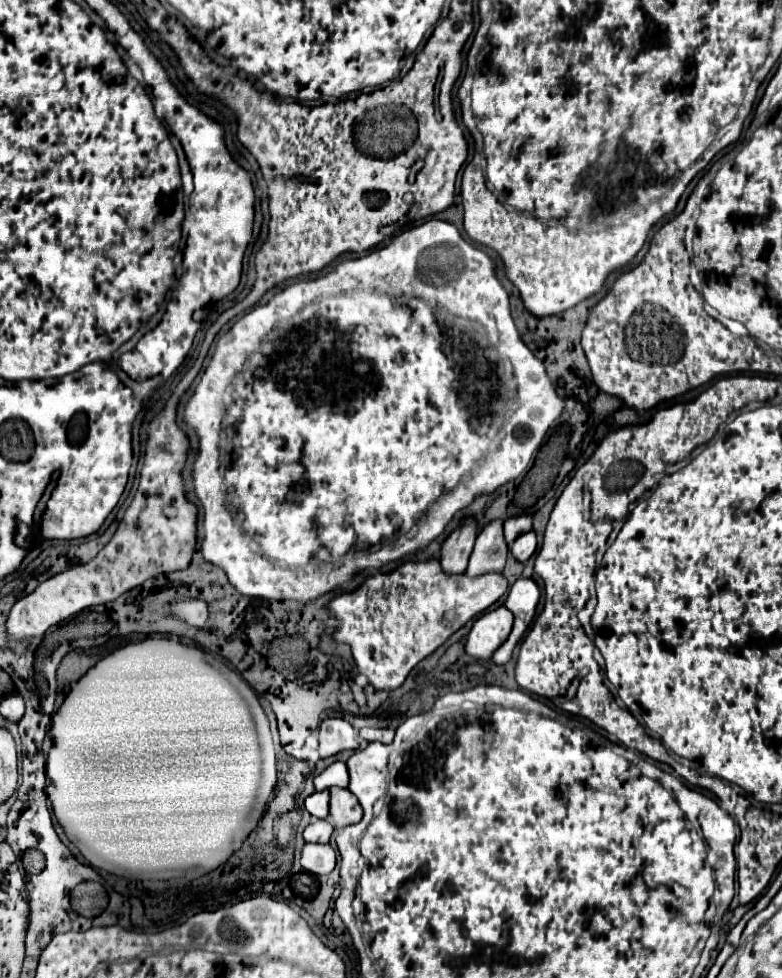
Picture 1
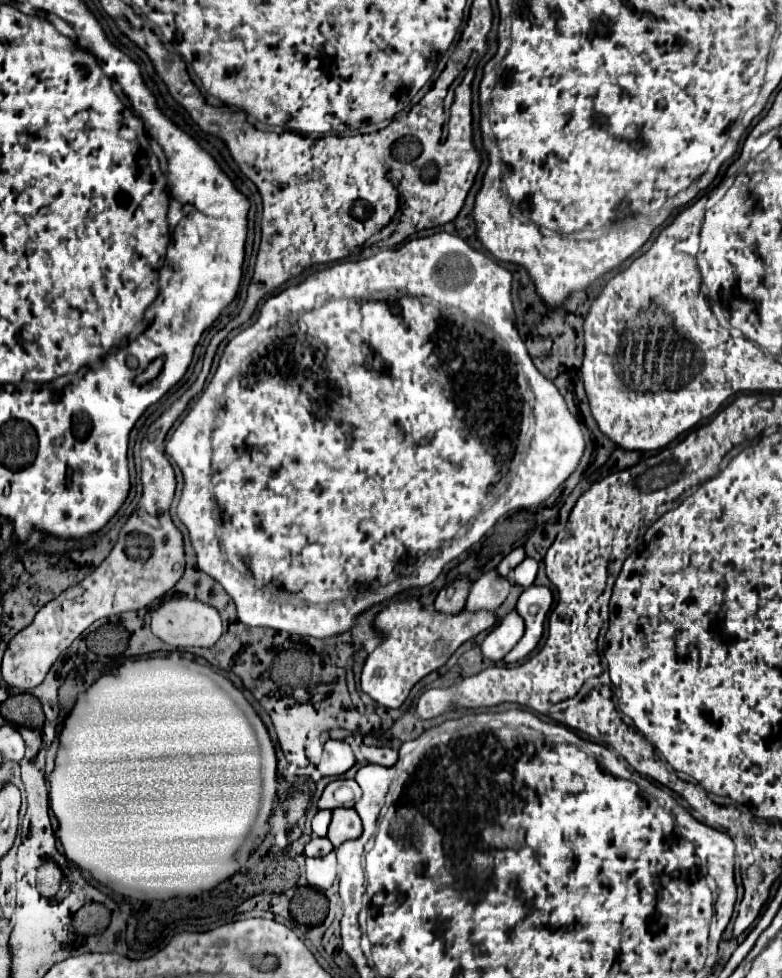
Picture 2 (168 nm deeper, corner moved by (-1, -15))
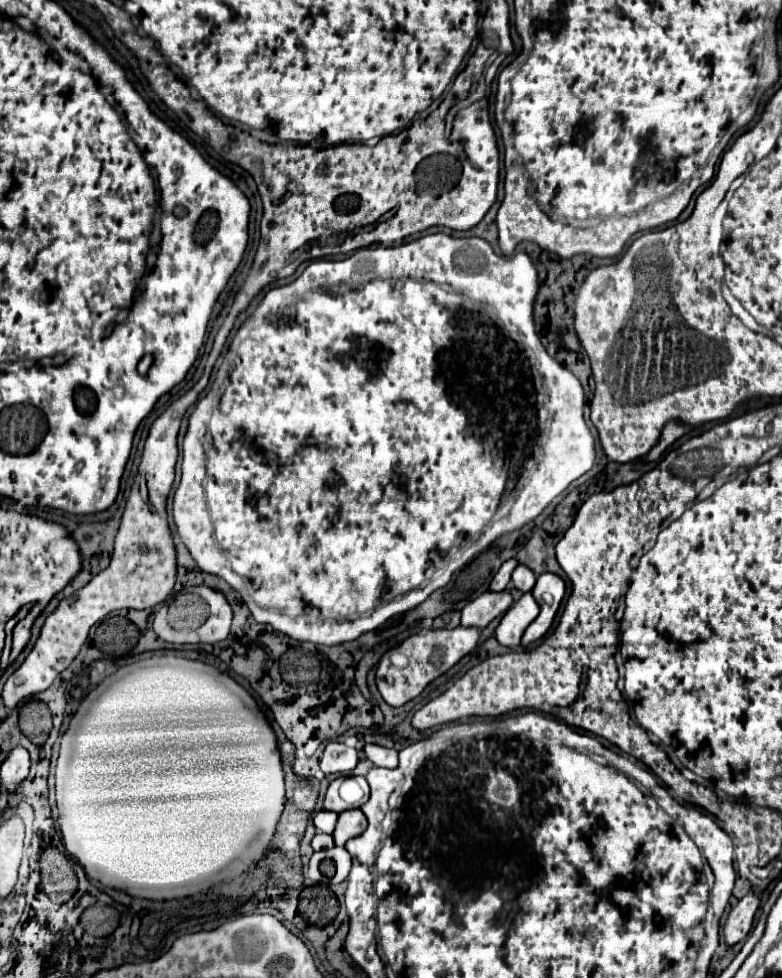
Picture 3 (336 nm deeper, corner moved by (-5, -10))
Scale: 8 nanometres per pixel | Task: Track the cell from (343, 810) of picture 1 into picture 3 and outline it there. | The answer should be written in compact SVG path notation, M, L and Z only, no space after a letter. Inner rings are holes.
M350 809L350 811L342 811L338 815L338 823L336 829L332 833L334 841L338 847L344 847L344 843L352 837L356 837L358 833L364 833L368 821L364 817L364 813L360 809Z

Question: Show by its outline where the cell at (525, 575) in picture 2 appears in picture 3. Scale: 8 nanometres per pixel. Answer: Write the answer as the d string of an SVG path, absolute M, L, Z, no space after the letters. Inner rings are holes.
M518 565L514 569L514 573L512 573L512 585L516 589L520 589L520 591L526 593L526 591L530 591L534 587L534 583L536 583L536 575L530 571L530 567Z

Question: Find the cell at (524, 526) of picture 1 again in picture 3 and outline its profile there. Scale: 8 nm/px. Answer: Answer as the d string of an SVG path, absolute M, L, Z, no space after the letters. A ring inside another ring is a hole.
M508 559L506 563L502 563L502 567L498 569L498 573L494 575L492 583L490 583L490 589L492 591L502 591L510 585L510 577L512 577L512 571L516 569L518 565L518 559Z

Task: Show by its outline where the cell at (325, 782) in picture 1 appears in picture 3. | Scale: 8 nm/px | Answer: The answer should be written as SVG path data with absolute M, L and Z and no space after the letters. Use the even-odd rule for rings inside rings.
M338 777L330 783L324 799L324 809L346 811L356 809L368 797L368 783L364 777Z

